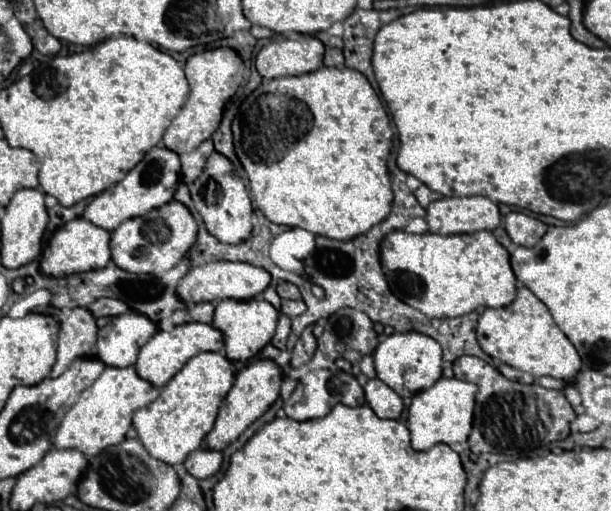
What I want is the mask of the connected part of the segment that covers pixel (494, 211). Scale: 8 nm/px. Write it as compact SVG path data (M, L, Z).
M446 196L428 204L426 220L432 232L456 234L496 230L502 222L502 214L498 204L488 196Z

